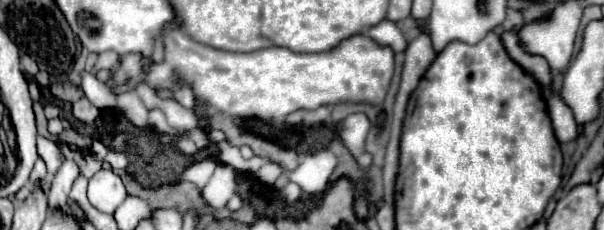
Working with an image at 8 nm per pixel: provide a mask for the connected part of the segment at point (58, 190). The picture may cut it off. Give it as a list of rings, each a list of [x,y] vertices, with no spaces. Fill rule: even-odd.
[[[66,159],[62,161],[59,170],[52,175],[52,184],[48,195],[48,203],[50,207],[62,207],[68,199],[68,193],[72,189],[72,183],[80,175],[80,169],[74,161]]]

